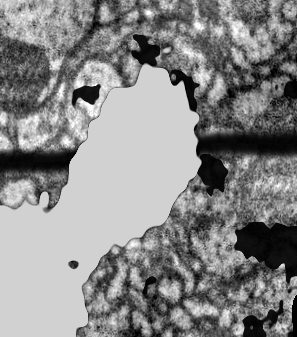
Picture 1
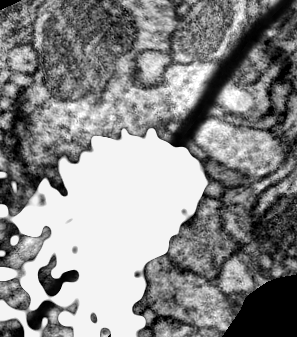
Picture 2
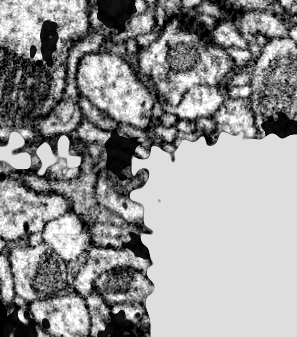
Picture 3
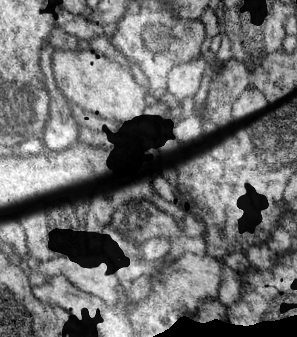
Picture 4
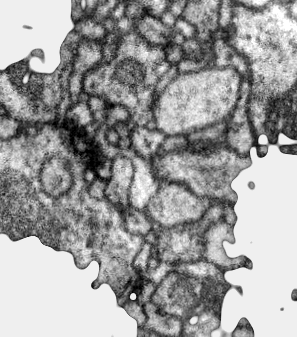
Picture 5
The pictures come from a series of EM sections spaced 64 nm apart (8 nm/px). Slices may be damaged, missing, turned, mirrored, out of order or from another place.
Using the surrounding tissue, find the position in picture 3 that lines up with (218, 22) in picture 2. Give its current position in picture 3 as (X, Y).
(279, 78)

